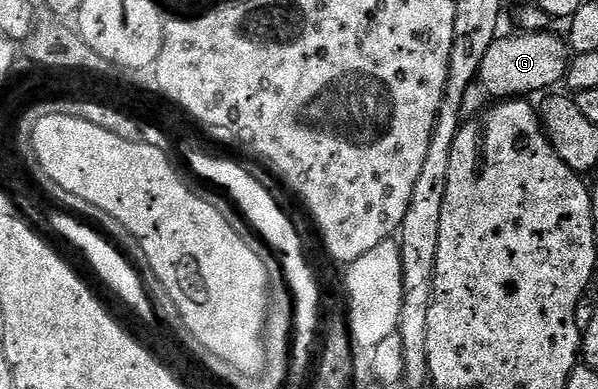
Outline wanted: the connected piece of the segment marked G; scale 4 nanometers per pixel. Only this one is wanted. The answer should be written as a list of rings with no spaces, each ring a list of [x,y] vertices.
[[[516,32],[510,38],[499,36],[487,48],[479,75],[479,85],[493,100],[521,100],[540,90],[552,91],[556,82],[564,79],[571,51],[564,37],[556,38],[556,33],[526,34]]]

